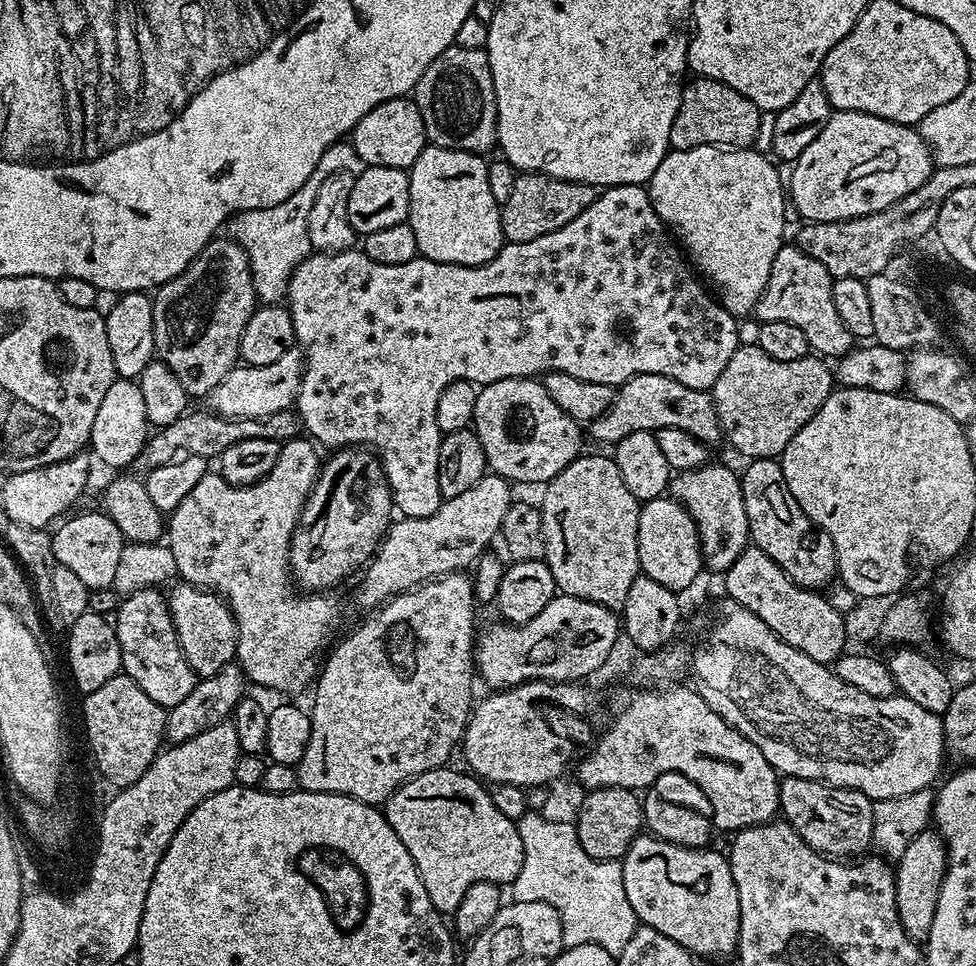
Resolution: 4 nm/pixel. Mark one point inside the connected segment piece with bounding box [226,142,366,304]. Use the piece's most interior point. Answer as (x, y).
(275, 238)

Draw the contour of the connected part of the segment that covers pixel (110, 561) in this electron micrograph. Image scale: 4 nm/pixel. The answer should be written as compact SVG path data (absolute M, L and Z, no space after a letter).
M103 511L80 512L77 516L71 516L59 525L61 528L57 532L51 533L57 565L70 570L81 582L86 582L89 590L111 589L118 574L118 558L122 558L122 550L126 543L124 535Z

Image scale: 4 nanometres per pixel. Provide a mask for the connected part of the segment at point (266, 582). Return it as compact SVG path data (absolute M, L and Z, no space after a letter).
M285 439L280 446L278 462L269 470L267 476L260 480L255 480L252 484L231 484L226 482L219 474L209 474L182 498L182 506L178 506L166 520L166 543L168 549L174 554L176 563L176 576L183 583L192 584L196 588L205 588L208 592L214 592L232 612L232 617L236 620L236 660L240 665L241 672L249 681L252 680L260 688L269 688L272 692L300 692L304 687L311 685L318 675L318 661L325 651L324 643L332 636L332 631L336 628L336 623L340 620L340 604L332 597L332 594L301 594L294 587L294 581L290 575L290 565L288 562L288 551L292 545L292 535L296 529L296 524L300 520L300 515L304 509L304 504L308 496L312 493L312 488L316 485L316 479L320 476L322 467L322 456L319 456L317 445L311 439L288 440Z

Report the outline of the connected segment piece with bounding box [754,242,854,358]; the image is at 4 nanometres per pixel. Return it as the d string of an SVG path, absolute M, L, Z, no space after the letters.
M792 242L785 243L778 250L768 285L756 304L754 316L760 322L790 322L793 326L798 326L798 330L806 334L809 349L824 358L845 356L854 347L854 337L850 330L846 330L846 326L842 326L838 310L834 310L832 286L826 266L822 266L822 262L818 262Z

